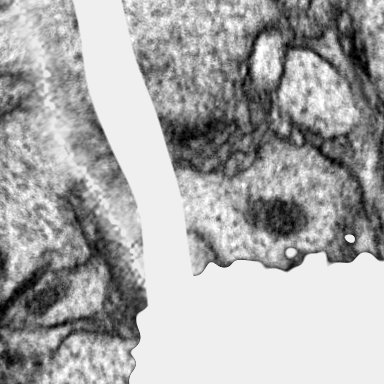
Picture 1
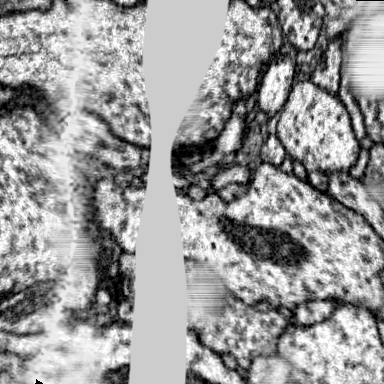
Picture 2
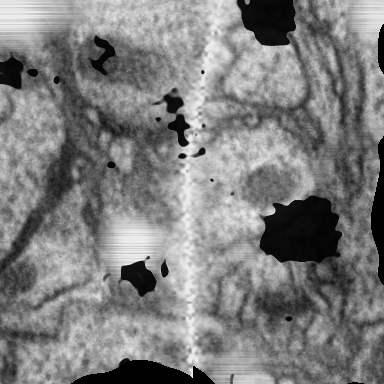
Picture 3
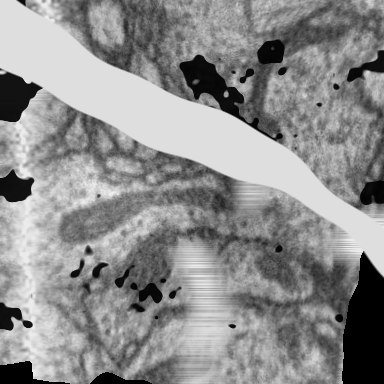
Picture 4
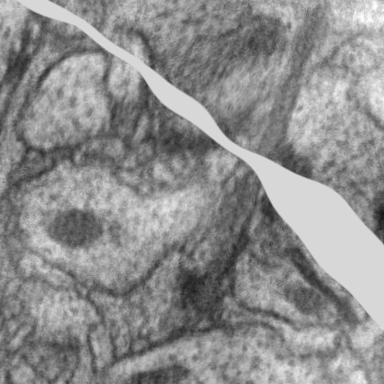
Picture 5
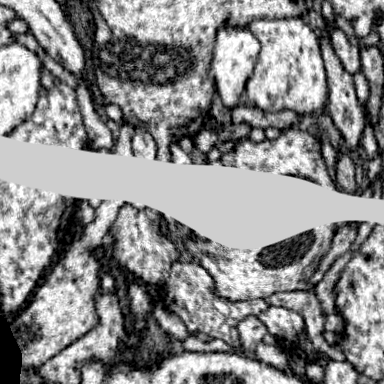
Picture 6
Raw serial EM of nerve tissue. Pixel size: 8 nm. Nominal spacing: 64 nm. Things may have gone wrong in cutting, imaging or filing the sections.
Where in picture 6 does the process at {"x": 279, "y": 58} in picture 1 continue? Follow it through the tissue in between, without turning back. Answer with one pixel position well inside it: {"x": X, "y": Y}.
{"x": 235, "y": 56}

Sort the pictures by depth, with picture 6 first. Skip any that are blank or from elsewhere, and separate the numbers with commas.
6, 3, 5, 1, 2, 4

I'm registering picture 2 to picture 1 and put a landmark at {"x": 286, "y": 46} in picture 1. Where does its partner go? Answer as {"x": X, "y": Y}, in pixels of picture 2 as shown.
{"x": 291, "y": 78}

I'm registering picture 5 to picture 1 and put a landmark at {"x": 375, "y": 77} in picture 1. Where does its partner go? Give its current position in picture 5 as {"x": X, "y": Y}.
{"x": 0, "y": 83}

